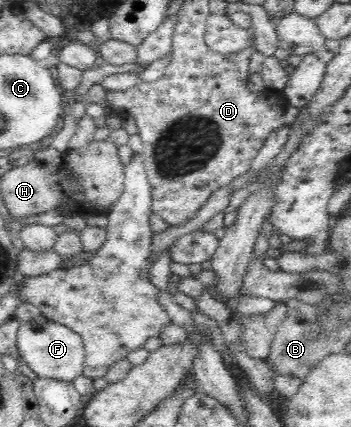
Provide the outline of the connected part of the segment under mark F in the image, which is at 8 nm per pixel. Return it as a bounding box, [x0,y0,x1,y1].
[16,314,84,382]

